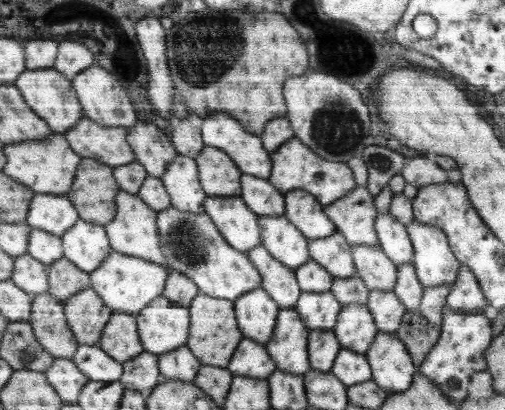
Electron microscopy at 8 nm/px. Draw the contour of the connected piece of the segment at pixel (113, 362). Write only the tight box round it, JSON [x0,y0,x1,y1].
[71,344,123,382]

